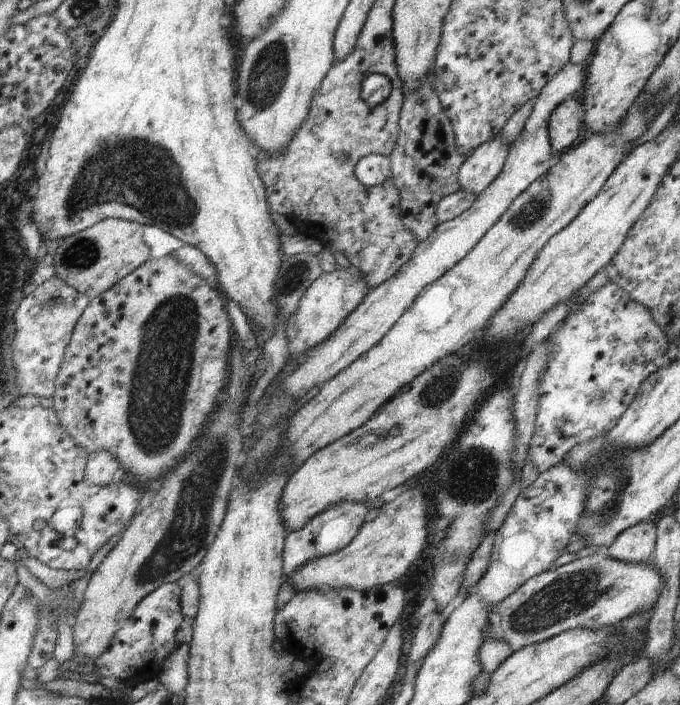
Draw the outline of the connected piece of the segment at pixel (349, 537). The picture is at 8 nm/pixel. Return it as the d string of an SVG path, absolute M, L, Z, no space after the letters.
M343 501L330 506L323 514L315 516L303 530L289 532L285 543L284 572L285 579L293 576L297 570L301 570L305 564L323 556L331 556L335 552L341 552L353 542L364 526L368 516L369 506L366 503Z

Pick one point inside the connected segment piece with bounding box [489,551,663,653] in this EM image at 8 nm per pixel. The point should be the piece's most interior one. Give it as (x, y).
(589, 592)

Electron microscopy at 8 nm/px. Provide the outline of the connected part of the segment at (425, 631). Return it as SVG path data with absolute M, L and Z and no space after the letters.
M435 607L435 610L431 610L423 618L415 630L412 647L409 655L404 658L404 663L417 664L419 660L423 660L432 651L432 648L435 648L443 630L445 630L447 620L449 620L449 616L445 618L441 613L441 610Z

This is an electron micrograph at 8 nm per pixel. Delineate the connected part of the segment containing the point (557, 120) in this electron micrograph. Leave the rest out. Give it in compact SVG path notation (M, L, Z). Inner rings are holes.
M572 97L559 104L549 124L549 136L554 150L563 152L571 148L581 136L584 120L585 109L580 97Z

